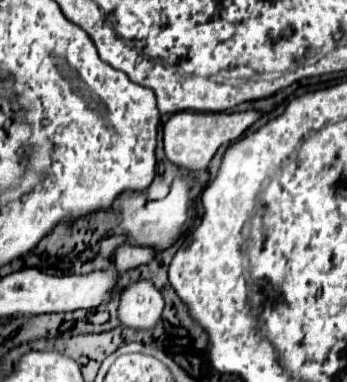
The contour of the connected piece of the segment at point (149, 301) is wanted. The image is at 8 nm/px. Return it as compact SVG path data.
M134 282L126 286L120 294L118 318L124 326L130 328L152 328L164 310L162 294L152 286L152 282Z

